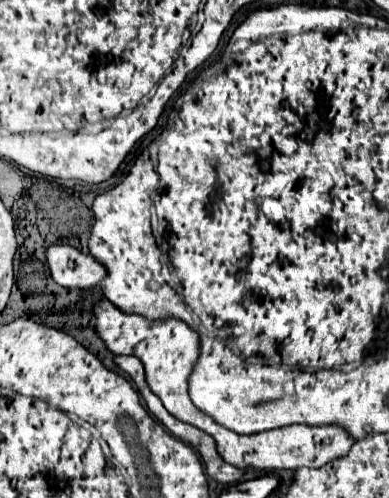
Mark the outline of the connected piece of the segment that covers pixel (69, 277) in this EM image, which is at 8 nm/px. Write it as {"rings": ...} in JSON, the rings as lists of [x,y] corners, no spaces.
{"rings":[[[52,245],[46,251],[50,275],[62,287],[90,289],[102,283],[106,269],[92,255],[86,255],[70,245]]]}

